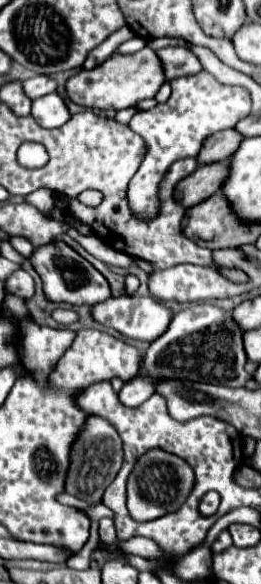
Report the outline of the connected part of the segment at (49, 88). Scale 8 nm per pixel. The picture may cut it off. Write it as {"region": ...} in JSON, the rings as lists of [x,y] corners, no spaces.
{"region":[[[37,75],[33,79],[23,81],[23,91],[33,101],[37,97],[43,97],[47,93],[53,93],[55,91],[55,81],[49,79],[49,77],[45,77],[45,75]]]}

